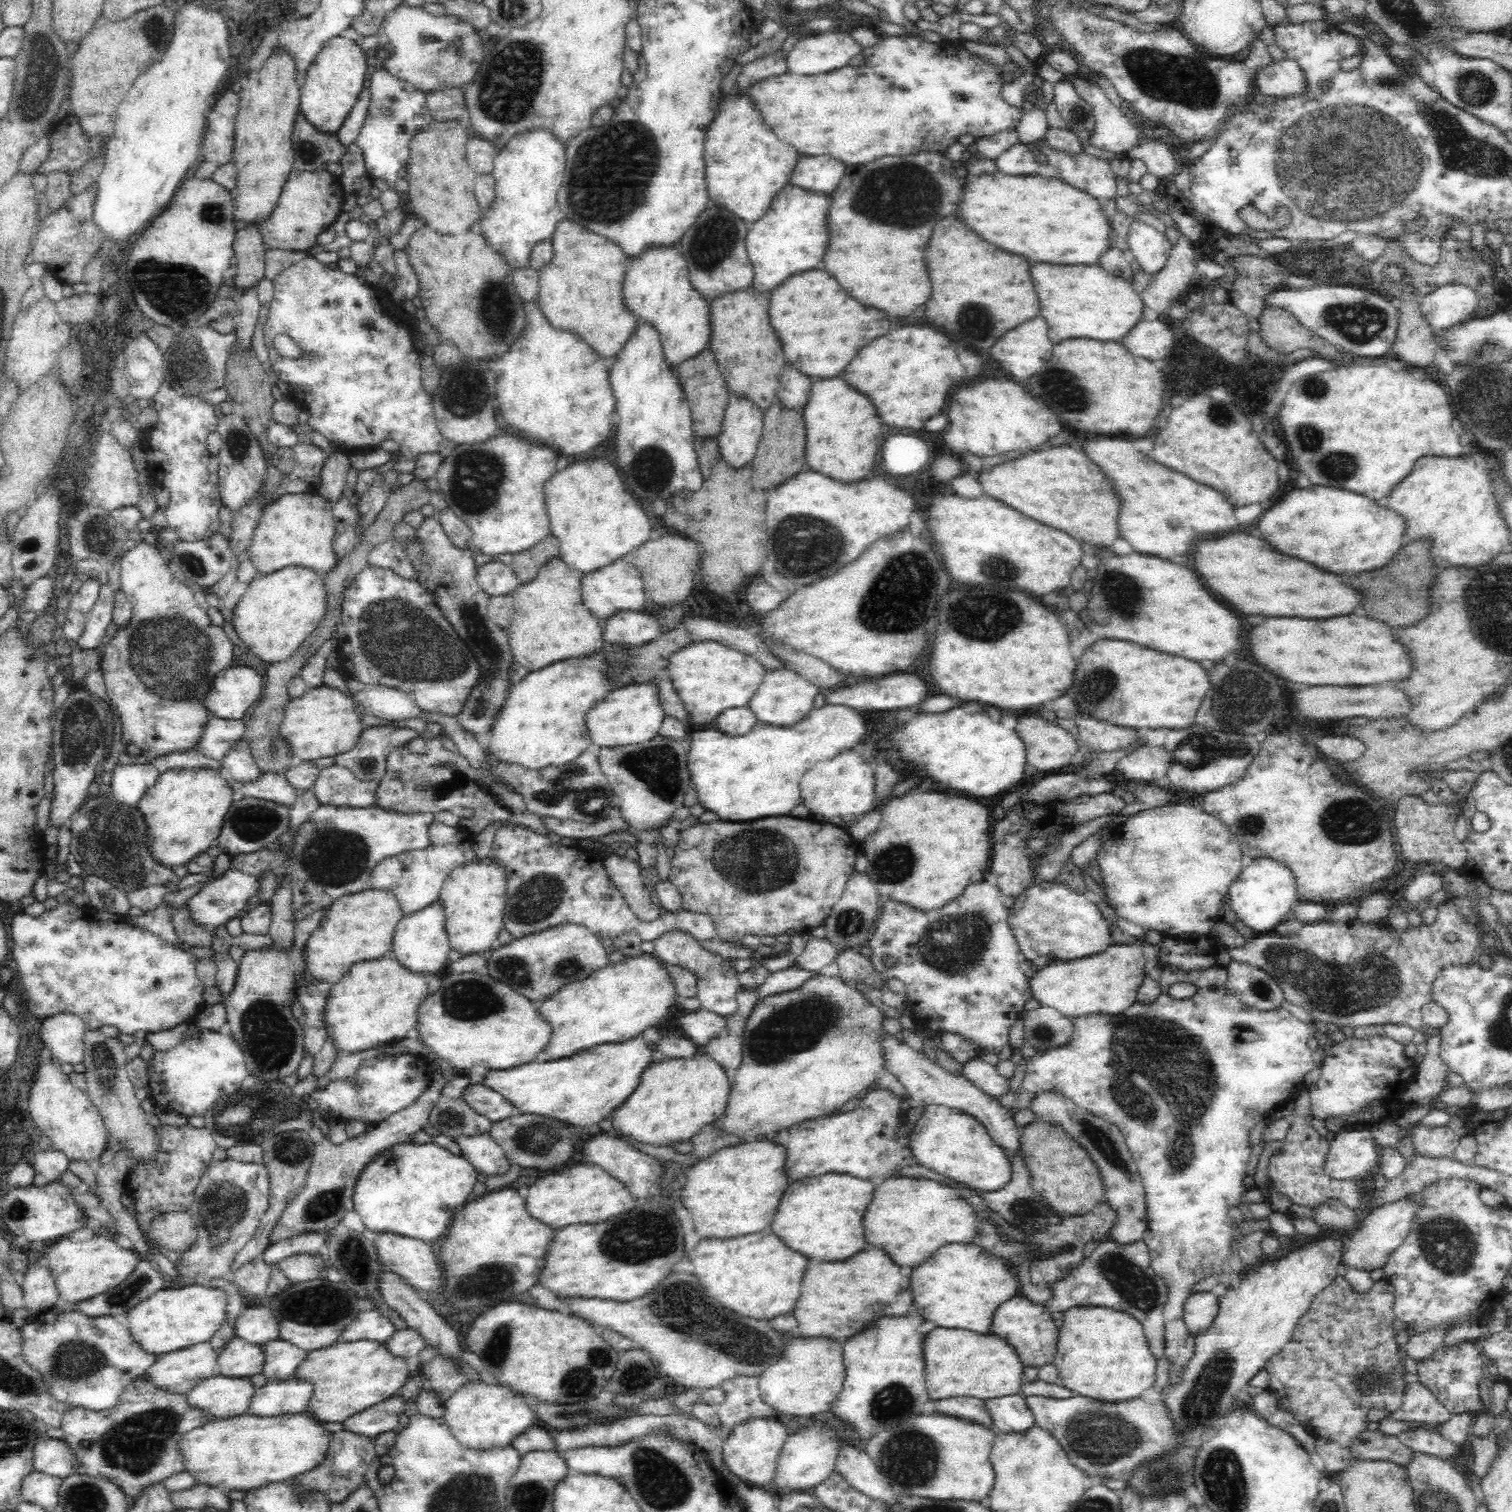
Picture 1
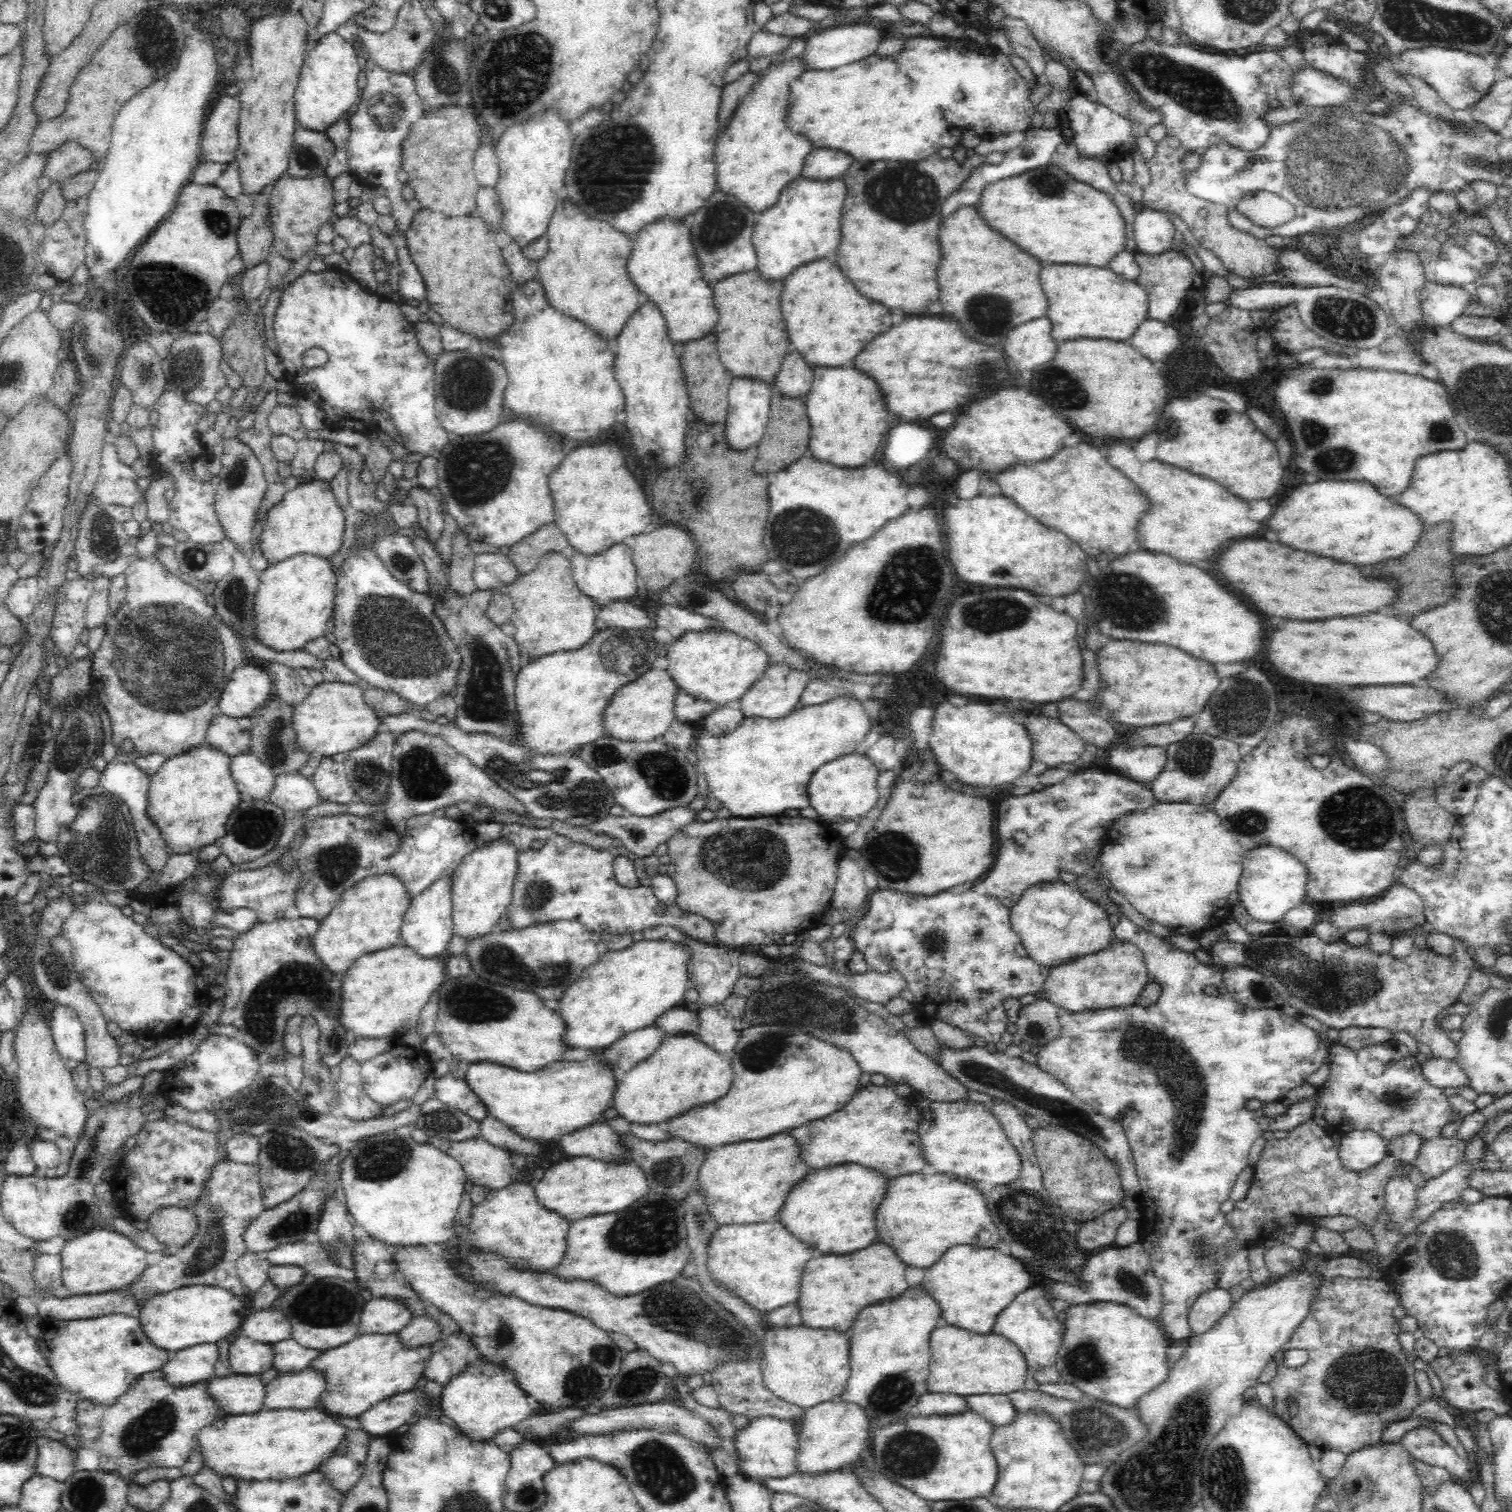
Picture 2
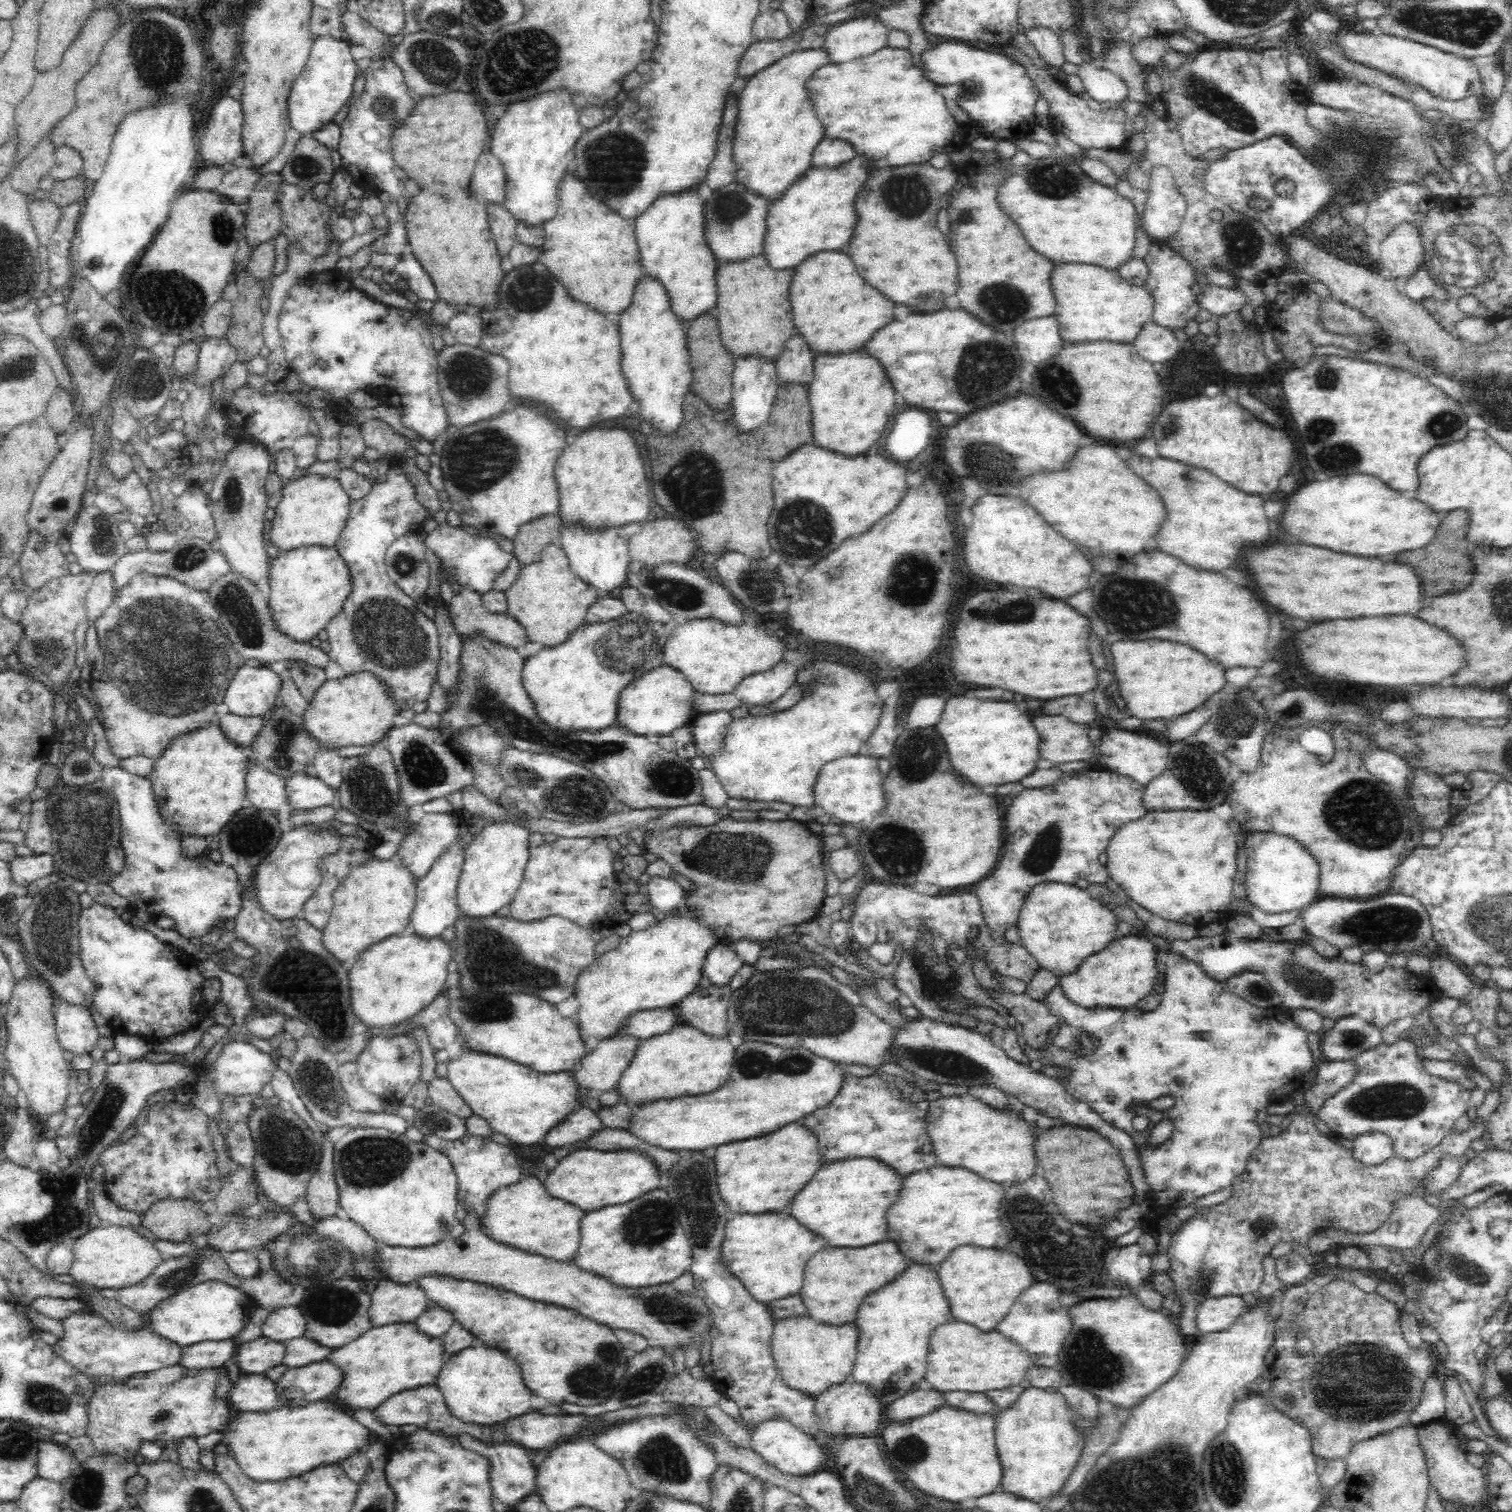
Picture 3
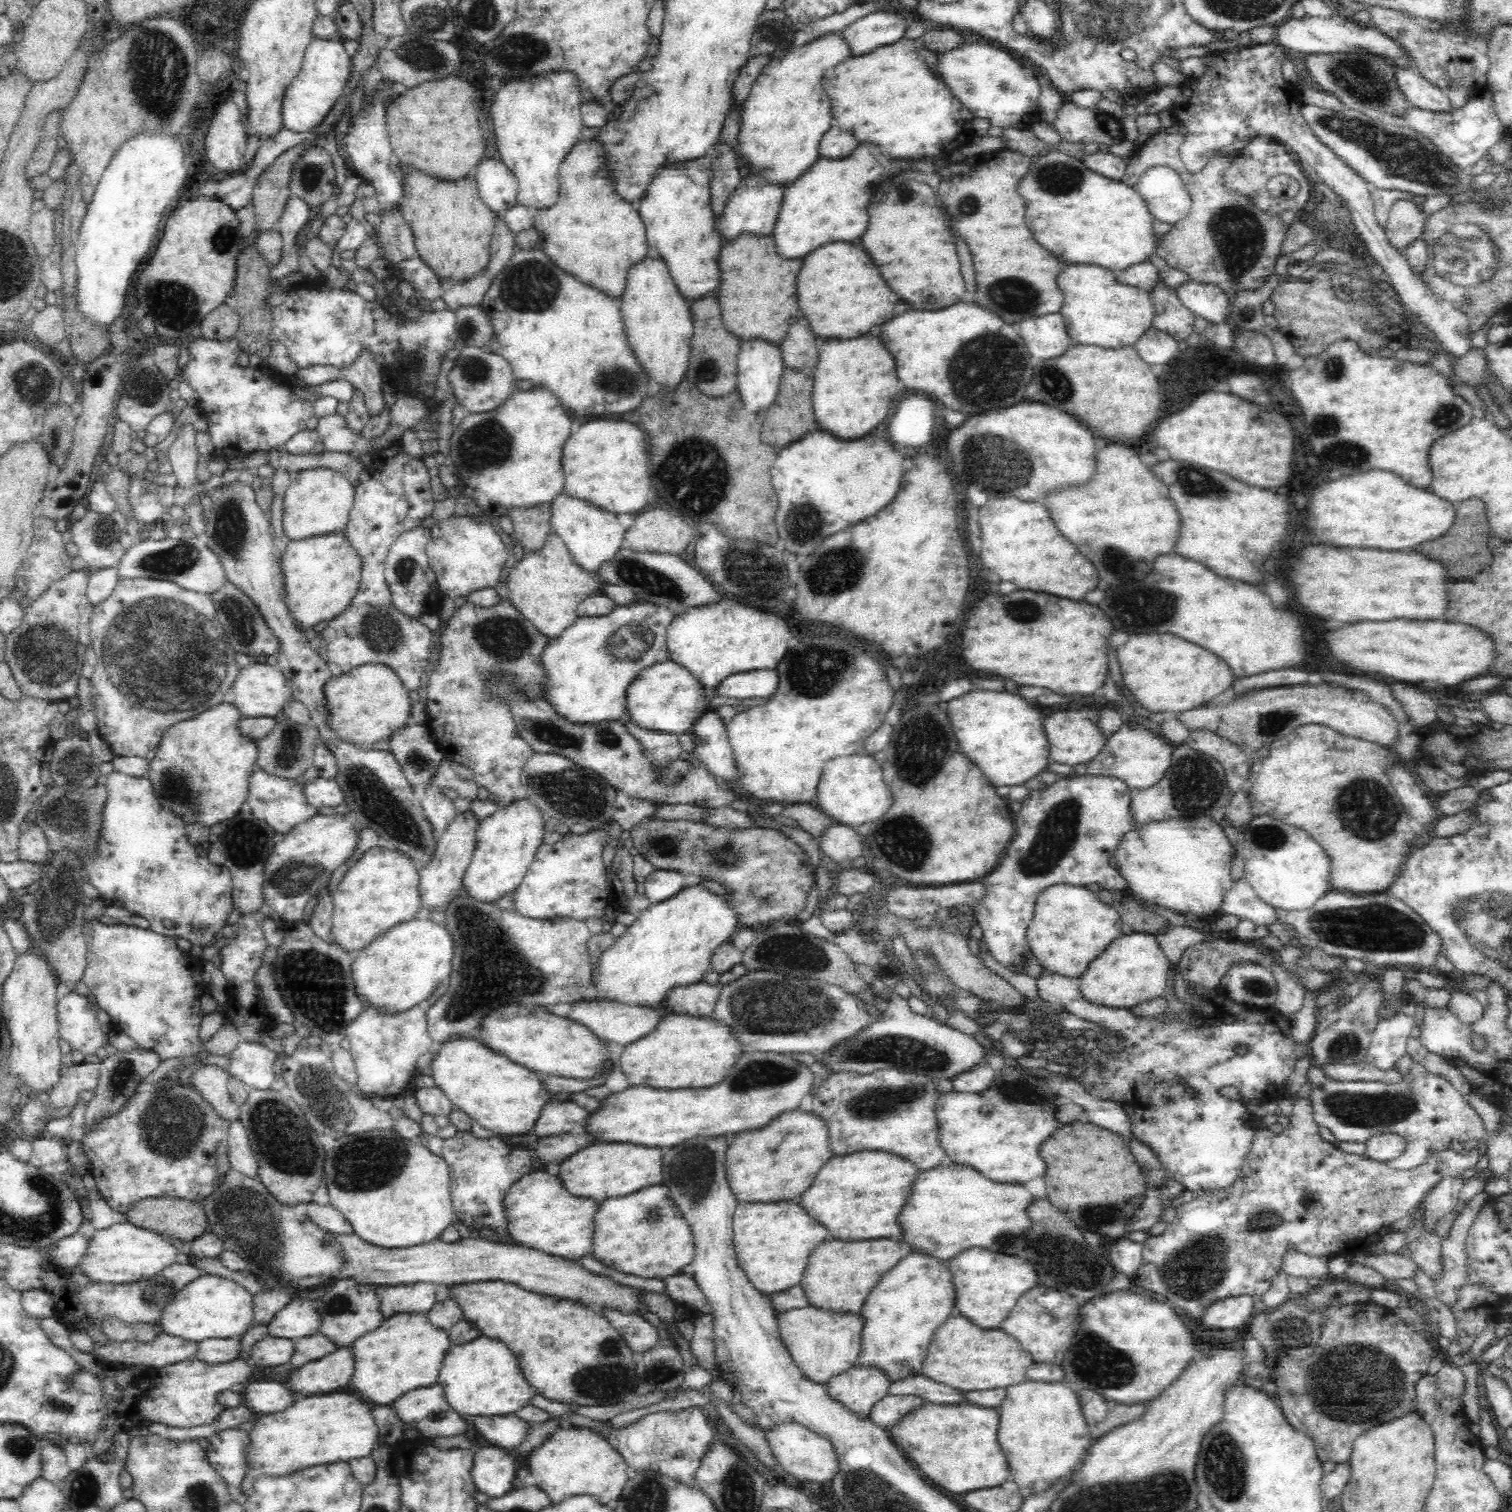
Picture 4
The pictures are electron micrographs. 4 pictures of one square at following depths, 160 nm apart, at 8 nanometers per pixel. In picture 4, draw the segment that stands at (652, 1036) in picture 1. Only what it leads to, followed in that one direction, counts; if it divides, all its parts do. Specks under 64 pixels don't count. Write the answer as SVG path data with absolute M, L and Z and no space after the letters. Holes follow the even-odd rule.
M452 1038L450 1042L442 1044L436 1050L437 1054L430 1064L435 1084L446 1093L456 1109L470 1115L480 1126L490 1130L494 1136L522 1136L532 1132L543 1108L552 1101L550 1098L554 1096L554 1092L544 1088L542 1074L497 1055L496 1052L484 1047L484 1044L476 1038Z

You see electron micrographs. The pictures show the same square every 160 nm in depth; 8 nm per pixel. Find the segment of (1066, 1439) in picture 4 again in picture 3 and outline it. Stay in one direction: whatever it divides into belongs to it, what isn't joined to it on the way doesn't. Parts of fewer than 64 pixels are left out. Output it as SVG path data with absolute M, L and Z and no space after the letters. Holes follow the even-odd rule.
M1034 1386L1026 1388L1011 1408L995 1416L995 1445L1002 1466L1003 1475L999 1484L1002 1492L1041 1504L1062 1494L1064 1484L1079 1464L1086 1440L1072 1425L1072 1419L1073 1412L1060 1393L1050 1393Z

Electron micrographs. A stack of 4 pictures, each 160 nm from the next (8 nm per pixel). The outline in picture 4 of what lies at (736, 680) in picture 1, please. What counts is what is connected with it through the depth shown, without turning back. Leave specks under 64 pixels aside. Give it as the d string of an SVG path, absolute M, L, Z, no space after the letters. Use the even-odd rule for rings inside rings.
M724 598L718 604L675 615L667 630L667 651L669 659L686 668L703 688L716 690L728 676L776 669L789 649L788 638L790 630L784 620Z

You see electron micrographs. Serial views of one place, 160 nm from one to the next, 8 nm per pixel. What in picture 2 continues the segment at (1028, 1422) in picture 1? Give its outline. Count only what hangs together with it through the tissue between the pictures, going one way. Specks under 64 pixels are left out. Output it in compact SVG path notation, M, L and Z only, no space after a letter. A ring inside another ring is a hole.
M1004 1394L968 1396L970 1409L988 1421L994 1429L1011 1426L1020 1414L1010 1397Z

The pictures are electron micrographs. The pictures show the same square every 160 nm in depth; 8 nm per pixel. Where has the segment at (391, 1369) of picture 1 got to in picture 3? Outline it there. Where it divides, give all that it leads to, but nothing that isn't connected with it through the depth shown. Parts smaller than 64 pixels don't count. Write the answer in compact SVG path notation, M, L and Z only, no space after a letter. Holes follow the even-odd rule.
M412 1322L406 1323L396 1323L396 1324L387 1324L383 1327L370 1327L364 1334L361 1334L359 1337L356 1337L354 1340L344 1344L340 1348L332 1349L325 1360L329 1363L332 1363L336 1368L340 1369L342 1373L341 1381L339 1385L334 1389L332 1396L329 1398L330 1401L334 1400L334 1404L340 1406L344 1410L373 1410L378 1408L380 1404L384 1403L388 1397L399 1394L403 1391L412 1390L418 1387L423 1387L426 1385L436 1384L438 1373L441 1371L441 1368L444 1364L443 1362L443 1348L442 1348L442 1338L434 1338L426 1334L422 1334Z

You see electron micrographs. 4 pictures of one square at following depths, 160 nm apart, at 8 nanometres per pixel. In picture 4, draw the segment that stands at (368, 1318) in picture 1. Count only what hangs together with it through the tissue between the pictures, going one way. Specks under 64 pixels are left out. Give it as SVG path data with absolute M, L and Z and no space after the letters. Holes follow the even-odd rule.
M419 1282L405 1285L373 1285L381 1318L396 1314L427 1313L435 1301L434 1284Z

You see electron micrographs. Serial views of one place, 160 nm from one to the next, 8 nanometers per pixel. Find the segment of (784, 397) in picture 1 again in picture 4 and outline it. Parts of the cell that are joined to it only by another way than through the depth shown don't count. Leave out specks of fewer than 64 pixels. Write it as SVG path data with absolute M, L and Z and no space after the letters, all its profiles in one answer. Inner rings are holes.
M800 318L798 322L792 324L779 349L785 369L791 368L798 372L811 373L818 364L819 352L816 338L804 318Z

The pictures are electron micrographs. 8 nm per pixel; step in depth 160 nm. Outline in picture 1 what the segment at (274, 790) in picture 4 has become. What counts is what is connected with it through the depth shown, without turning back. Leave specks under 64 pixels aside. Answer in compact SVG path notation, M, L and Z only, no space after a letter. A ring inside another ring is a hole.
M244 736L240 737L221 758L222 770L219 776L226 782L248 782L258 778L262 772L251 754L251 747Z

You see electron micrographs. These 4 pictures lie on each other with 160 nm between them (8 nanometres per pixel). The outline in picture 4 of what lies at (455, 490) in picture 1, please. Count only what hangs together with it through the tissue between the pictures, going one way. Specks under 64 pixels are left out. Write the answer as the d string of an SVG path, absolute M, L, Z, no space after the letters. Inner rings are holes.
M543 388L528 391L514 390L502 406L480 414L467 413L459 425L454 427L450 440L450 454L446 464L452 468L458 483L464 483L465 491L458 492L457 498L470 498L480 514L481 520L490 523L493 517L509 519L513 511L524 511L552 505L563 494L565 479L562 469L564 446L571 436L570 418L564 416L565 408L551 392Z

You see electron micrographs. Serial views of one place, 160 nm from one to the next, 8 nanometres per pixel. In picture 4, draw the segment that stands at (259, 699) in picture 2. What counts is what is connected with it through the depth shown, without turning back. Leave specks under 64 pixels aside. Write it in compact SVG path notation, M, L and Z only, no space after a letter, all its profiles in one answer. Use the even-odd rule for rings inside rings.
M261 659L240 669L230 689L231 704L247 718L274 717L283 710L284 703L290 699L291 688L287 679L277 668Z

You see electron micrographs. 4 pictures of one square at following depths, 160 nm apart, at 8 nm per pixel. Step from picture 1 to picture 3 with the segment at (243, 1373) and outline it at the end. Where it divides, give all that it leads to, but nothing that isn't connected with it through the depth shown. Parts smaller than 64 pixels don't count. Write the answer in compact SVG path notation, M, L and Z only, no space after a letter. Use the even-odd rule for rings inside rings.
M260 1335L254 1340L236 1344L234 1356L242 1372L264 1375L266 1370L281 1364L284 1353L283 1343Z

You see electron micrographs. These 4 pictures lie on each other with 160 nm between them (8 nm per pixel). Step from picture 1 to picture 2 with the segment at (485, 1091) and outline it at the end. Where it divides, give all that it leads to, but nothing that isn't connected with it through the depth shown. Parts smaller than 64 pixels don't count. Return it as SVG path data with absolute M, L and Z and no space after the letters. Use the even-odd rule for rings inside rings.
M451 1074L438 1078L434 1090L435 1096L442 1103L464 1111L476 1120L482 1121L490 1117L490 1109L486 1107L486 1103L476 1095L476 1092L472 1091L468 1081L464 1079L453 1077Z

